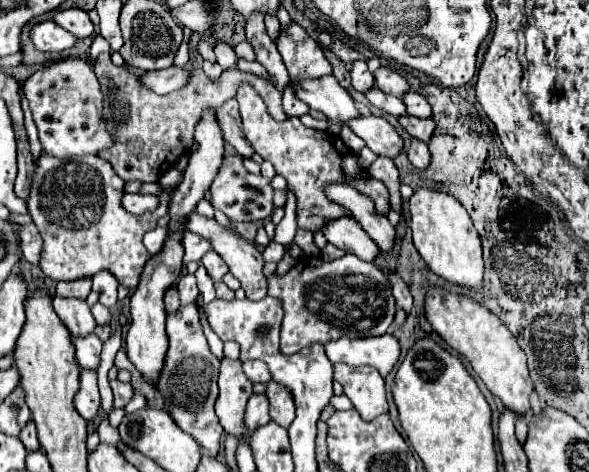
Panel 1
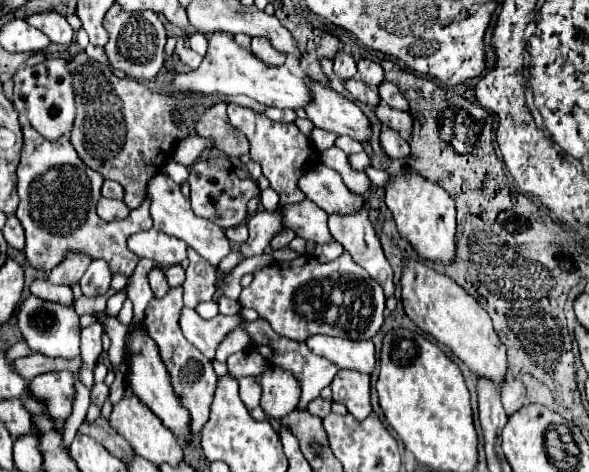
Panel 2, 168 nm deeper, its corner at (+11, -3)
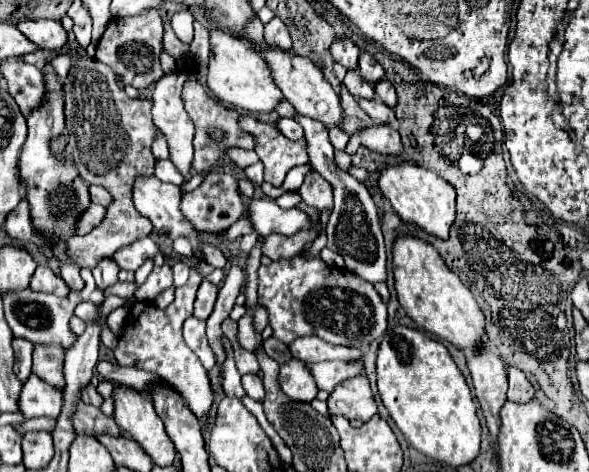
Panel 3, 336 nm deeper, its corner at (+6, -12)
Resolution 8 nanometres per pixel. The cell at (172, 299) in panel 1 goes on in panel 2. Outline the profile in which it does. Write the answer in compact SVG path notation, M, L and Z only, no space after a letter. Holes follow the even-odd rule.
M153 269L153 271L149 273L149 285L151 285L153 293L155 293L155 299L165 297L165 293L169 291L167 279L165 279L165 275L163 275L163 271L161 271L161 269Z

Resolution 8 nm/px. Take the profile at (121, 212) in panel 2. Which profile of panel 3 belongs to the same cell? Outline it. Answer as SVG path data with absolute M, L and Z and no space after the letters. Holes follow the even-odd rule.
M90 204L90 208L86 208L86 212L82 212L82 220L78 222L78 232L76 234L80 234L80 236L88 234L94 226L98 226L104 220L104 214L106 214L104 206Z

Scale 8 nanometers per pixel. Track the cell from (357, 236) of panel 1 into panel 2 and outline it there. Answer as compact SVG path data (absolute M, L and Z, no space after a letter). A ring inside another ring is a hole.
M309 199L287 205L283 209L285 213L285 227L293 229L299 237L313 241L317 245L323 243L333 243L333 235L329 235L329 225L327 225L327 213L321 211L315 203L309 203Z

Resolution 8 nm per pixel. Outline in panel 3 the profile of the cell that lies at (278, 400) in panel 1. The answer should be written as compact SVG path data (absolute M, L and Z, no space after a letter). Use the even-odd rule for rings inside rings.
M294 358L280 366L280 386L282 386L282 392L292 400L310 402L318 394L314 376L310 376L310 370L306 368L304 362Z

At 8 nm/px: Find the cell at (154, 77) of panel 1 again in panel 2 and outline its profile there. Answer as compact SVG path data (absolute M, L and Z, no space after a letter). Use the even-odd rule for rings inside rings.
M213 33L209 39L209 51L203 57L199 69L189 73L175 73L171 87L177 91L197 91L197 93L223 93L223 95L247 95L267 107L279 109L299 109L311 103L313 95L305 77L297 77L287 71L287 67L267 67L249 49L241 49L225 33Z

